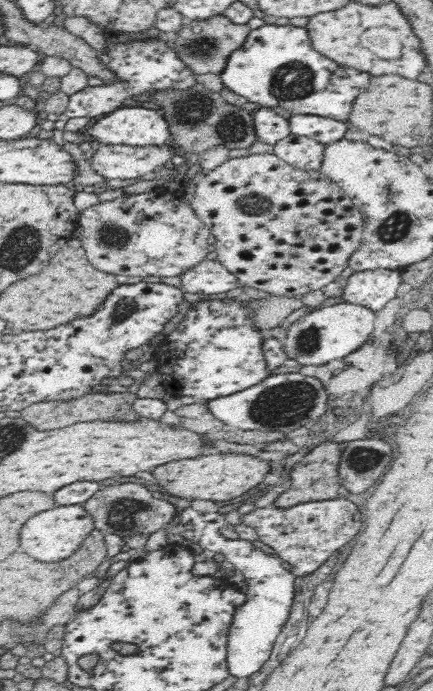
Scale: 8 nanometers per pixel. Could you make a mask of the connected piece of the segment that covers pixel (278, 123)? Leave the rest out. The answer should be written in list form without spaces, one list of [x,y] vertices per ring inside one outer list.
[[[272,108],[260,109],[252,114],[252,118],[257,138],[266,144],[275,146],[278,141],[288,138],[292,133],[289,120],[276,115]]]

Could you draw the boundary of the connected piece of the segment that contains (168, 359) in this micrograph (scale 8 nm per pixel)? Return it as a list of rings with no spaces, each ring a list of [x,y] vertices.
[[[243,297],[202,302],[186,311],[185,321],[165,338],[164,346],[155,354],[157,373],[170,394],[209,401],[240,392],[269,378],[262,352],[264,340],[248,319],[250,311]]]

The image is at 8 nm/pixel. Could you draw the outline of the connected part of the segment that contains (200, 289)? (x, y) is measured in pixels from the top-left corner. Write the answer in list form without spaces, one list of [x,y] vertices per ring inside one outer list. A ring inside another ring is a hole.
[[[205,260],[180,276],[183,292],[218,294],[240,286],[239,280],[218,260]]]

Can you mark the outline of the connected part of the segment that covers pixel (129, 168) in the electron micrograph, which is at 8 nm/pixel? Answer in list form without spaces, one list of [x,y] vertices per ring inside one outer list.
[[[103,144],[89,159],[96,174],[105,180],[134,179],[163,167],[170,167],[174,148],[162,146],[131,147],[130,145]]]

